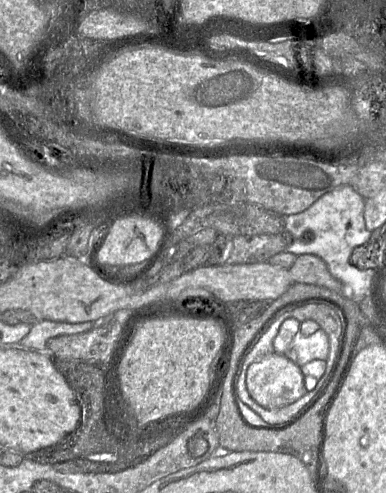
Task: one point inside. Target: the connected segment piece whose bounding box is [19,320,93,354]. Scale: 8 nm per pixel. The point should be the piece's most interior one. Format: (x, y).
(42, 331)

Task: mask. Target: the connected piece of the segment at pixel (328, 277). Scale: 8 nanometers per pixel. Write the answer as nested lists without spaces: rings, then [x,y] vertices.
[[[316,255],[297,256],[289,271],[292,282],[317,285],[342,293],[342,283],[331,275],[326,263]]]

